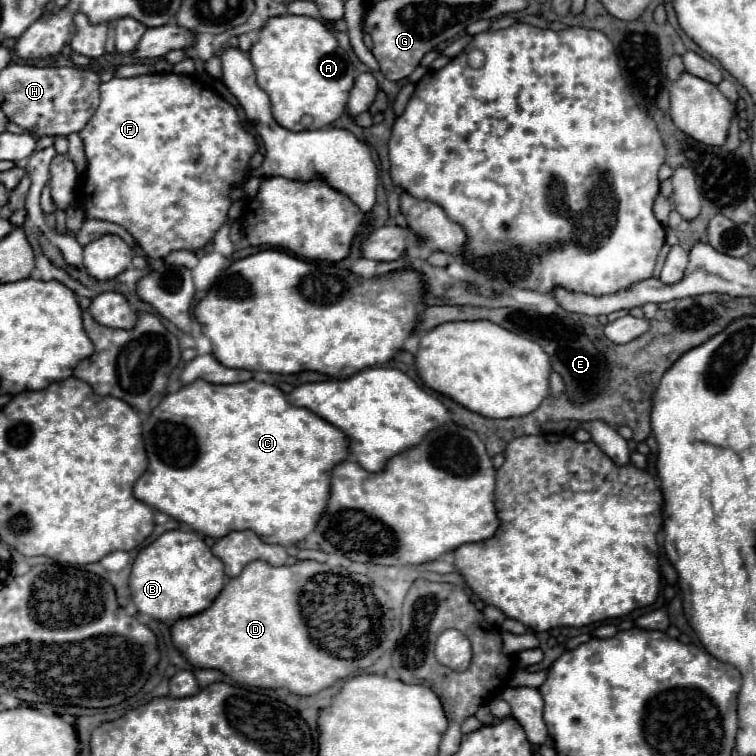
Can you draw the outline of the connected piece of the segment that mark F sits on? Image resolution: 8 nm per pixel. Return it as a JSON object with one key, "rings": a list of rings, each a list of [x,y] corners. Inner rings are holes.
{"rings":[[[153,73],[153,75],[141,75],[141,77],[129,77],[129,79],[115,77],[107,83],[101,83],[101,103],[99,103],[97,111],[93,113],[89,125],[85,125],[85,129],[81,129],[81,133],[79,133],[83,143],[85,143],[85,155],[87,155],[87,171],[85,171],[83,189],[81,189],[81,195],[83,195],[81,203],[85,207],[87,219],[105,219],[105,221],[111,221],[111,223],[125,227],[135,237],[135,241],[141,245],[145,255],[153,257],[153,259],[165,257],[173,249],[199,251],[201,247],[205,247],[205,243],[227,221],[227,211],[231,207],[231,199],[229,199],[231,185],[245,175],[247,163],[249,163],[251,155],[257,151],[255,137],[249,135],[241,127],[241,121],[239,121],[235,107],[231,107],[225,99],[221,99],[209,87],[203,87],[197,83],[199,81],[195,77],[177,75],[177,73],[161,73],[161,75]]]}

